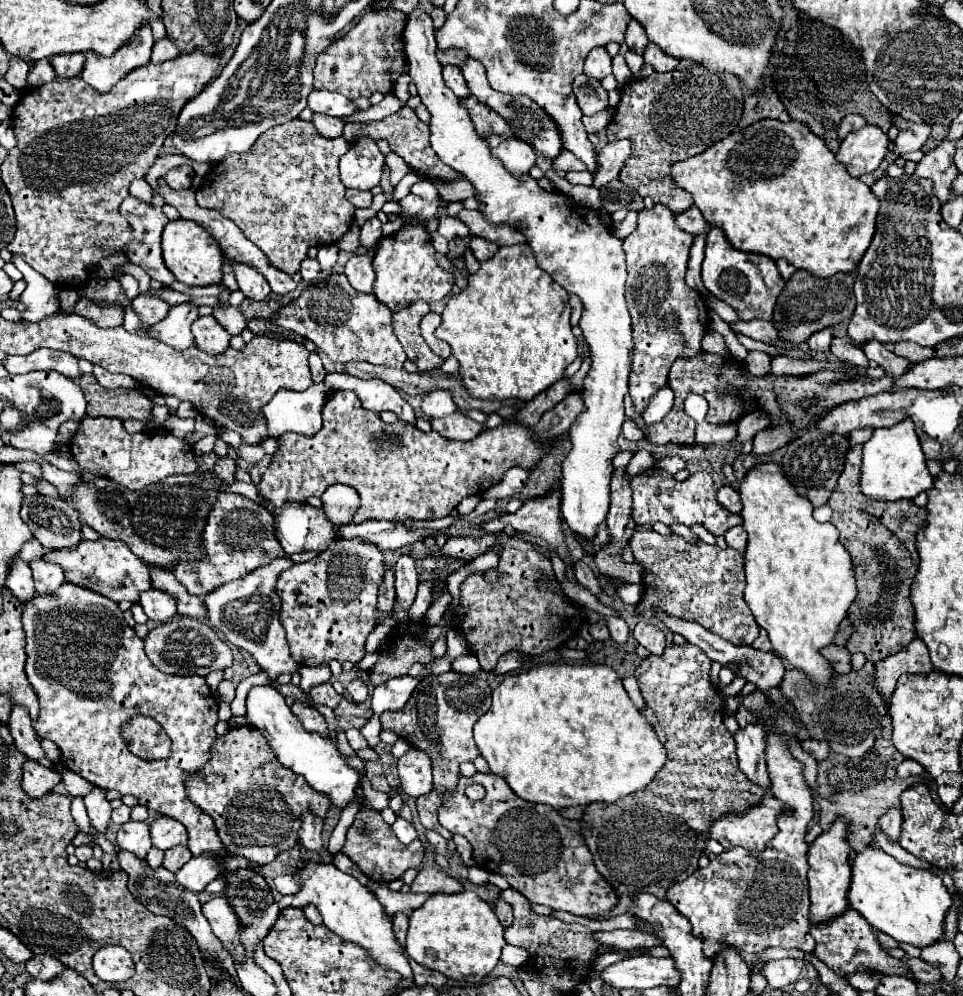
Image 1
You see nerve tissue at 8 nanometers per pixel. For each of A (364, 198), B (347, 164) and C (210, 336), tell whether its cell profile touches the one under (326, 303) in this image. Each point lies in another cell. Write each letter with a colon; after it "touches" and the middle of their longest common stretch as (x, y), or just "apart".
A: apart
B: apart
C: apart

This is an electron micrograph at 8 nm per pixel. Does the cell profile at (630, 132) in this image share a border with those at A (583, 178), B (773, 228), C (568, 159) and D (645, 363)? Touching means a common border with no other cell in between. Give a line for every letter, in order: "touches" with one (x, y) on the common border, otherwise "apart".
A: apart
B: touches (685, 159)
C: apart
D: touches (666, 207)

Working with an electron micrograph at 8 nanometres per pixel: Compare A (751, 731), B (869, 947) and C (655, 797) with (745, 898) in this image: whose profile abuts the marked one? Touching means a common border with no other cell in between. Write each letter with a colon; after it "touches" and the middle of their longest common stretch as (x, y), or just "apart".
A: touches (766, 759)
B: touches (812, 936)
C: touches (679, 882)

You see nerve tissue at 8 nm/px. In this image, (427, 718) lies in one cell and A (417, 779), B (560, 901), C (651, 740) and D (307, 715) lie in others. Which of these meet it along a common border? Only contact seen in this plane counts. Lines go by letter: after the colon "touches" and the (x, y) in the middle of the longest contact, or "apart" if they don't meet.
A: touches (431, 768)
B: touches (439, 805)
C: touches (477, 720)
D: apart

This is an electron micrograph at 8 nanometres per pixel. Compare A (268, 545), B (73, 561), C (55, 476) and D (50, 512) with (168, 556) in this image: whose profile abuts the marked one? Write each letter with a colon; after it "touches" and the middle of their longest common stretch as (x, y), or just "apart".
A: touches (202, 538)
B: touches (128, 547)
C: touches (74, 490)
D: touches (77, 512)

